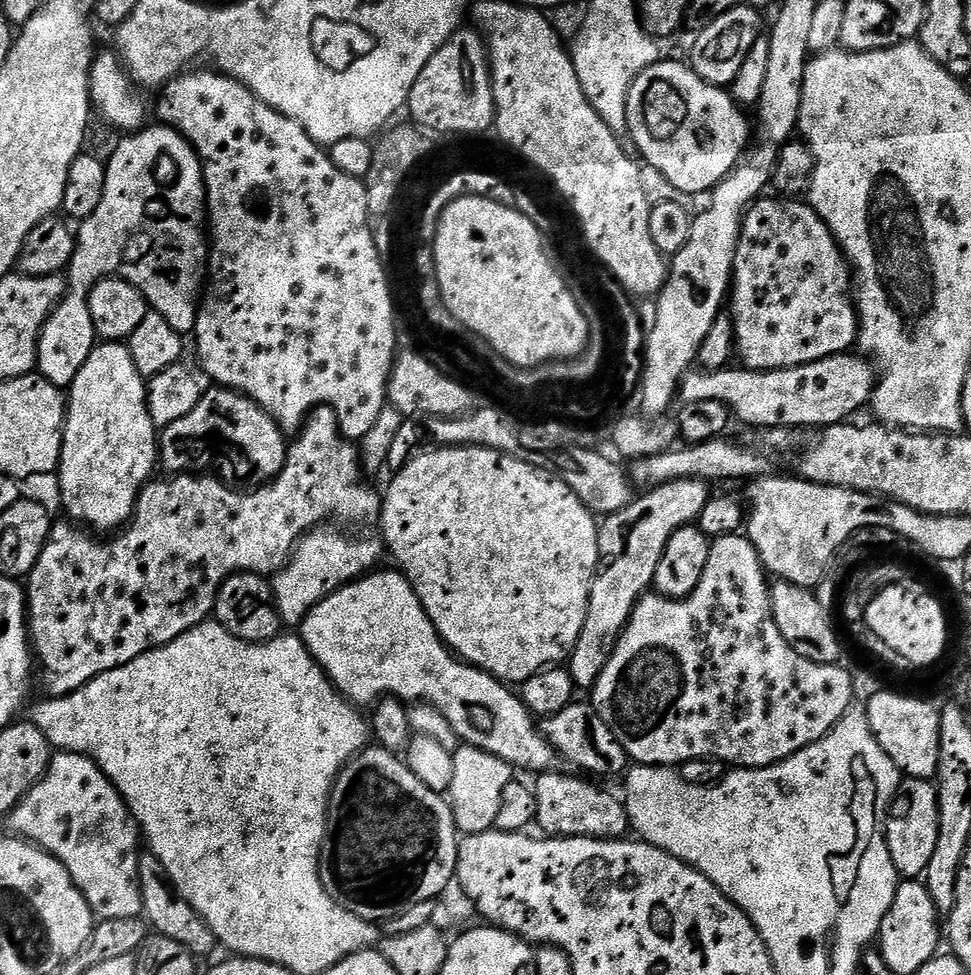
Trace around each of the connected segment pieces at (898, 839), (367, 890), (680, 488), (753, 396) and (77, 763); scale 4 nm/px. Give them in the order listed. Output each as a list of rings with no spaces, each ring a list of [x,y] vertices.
[[[901,779],[886,817],[886,835],[890,858],[894,858],[897,873],[904,878],[923,877],[930,866],[934,846],[938,846],[938,816],[940,807],[936,786],[932,780]]]
[[[369,746],[355,756],[336,779],[336,785],[332,787],[332,806],[331,815],[334,817],[334,840],[336,836],[336,876],[344,883],[344,888],[356,900],[361,900],[364,904],[369,904],[372,908],[392,908],[399,909],[401,906],[426,902],[427,900],[435,901],[439,897],[446,884],[456,875],[456,863],[458,862],[458,850],[460,849],[460,840],[458,839],[458,829],[456,819],[452,813],[451,803],[441,793],[430,790],[418,774],[414,774],[407,763],[397,753],[388,752],[379,746]]]
[[[671,480],[669,484],[660,484],[656,488],[647,489],[643,493],[645,496],[637,495],[632,503],[627,504],[622,510],[603,517],[599,525],[600,566],[596,569],[596,577],[592,583],[584,629],[570,657],[570,671],[577,689],[595,689],[596,680],[599,679],[604,667],[608,665],[608,659],[616,649],[616,643],[620,641],[620,635],[623,634],[624,627],[628,625],[628,619],[632,617],[636,603],[653,587],[658,562],[662,562],[662,554],[670,538],[679,528],[687,528],[693,522],[699,521],[702,510],[710,499],[708,488],[710,484],[706,480]]]
[[[841,354],[798,368],[745,370],[732,366],[716,372],[692,370],[681,380],[678,396],[684,404],[707,406],[713,400],[722,402],[737,421],[755,430],[819,430],[851,421],[859,408],[869,407],[878,383],[878,372],[867,359],[864,360],[855,360],[852,354]]]
[[[57,751],[55,755],[53,755],[52,761],[48,764],[48,773],[24,795],[22,802],[10,813],[10,821],[11,820],[13,826],[17,828],[13,829],[15,829],[21,837],[27,838],[32,842],[38,842],[39,847],[43,848],[45,852],[50,852],[52,855],[58,856],[63,860],[64,865],[68,867],[69,874],[72,875],[72,879],[75,880],[77,886],[84,891],[84,896],[87,897],[89,903],[93,906],[93,911],[96,912],[99,917],[106,920],[110,918],[134,918],[143,913],[144,899],[142,898],[142,890],[140,889],[140,866],[142,863],[140,844],[142,848],[142,836],[138,831],[136,821],[132,819],[129,813],[128,806],[124,802],[124,797],[121,796],[118,789],[114,787],[109,776],[104,773],[103,767],[101,767],[93,757],[87,756],[82,752]]]

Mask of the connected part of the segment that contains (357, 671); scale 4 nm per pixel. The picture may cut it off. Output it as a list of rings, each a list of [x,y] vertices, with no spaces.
[[[373,570],[360,579],[353,580],[352,583],[345,585],[343,588],[337,589],[324,597],[320,603],[313,606],[309,610],[308,615],[298,628],[298,635],[304,644],[310,650],[310,654],[316,659],[316,663],[322,666],[322,670],[328,677],[332,679],[332,684],[339,689],[340,693],[346,699],[351,700],[357,706],[372,706],[385,696],[395,696],[397,700],[405,702],[423,702],[433,708],[438,709],[445,718],[450,722],[450,726],[456,731],[464,744],[473,744],[476,748],[486,748],[495,756],[503,756],[509,764],[517,769],[529,768],[532,774],[542,772],[551,772],[557,767],[558,753],[553,748],[550,741],[545,738],[543,731],[538,727],[537,721],[534,719],[528,707],[524,705],[523,699],[519,695],[516,696],[509,685],[499,681],[495,676],[491,676],[489,672],[481,672],[479,668],[457,658],[450,651],[447,644],[440,639],[436,632],[436,627],[432,624],[432,619],[426,614],[426,610],[422,606],[422,602],[418,598],[418,594],[412,589],[412,584],[408,581],[408,577],[399,570],[391,570],[392,572],[380,572],[381,570]]]

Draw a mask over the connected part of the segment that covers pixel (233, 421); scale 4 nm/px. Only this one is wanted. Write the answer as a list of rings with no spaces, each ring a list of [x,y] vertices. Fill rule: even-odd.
[[[212,386],[201,395],[198,406],[186,414],[186,418],[178,418],[178,422],[163,429],[158,436],[158,464],[168,474],[196,474],[201,470],[218,471],[219,479],[229,486],[263,486],[276,479],[276,475],[284,469],[288,459],[289,445],[286,434],[266,414],[266,410],[256,404],[249,396],[234,392],[230,388]]]

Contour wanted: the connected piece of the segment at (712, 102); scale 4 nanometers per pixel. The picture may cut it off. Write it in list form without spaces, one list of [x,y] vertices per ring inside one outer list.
[[[664,58],[649,66],[632,84],[632,89],[628,95],[628,136],[630,140],[636,143],[637,150],[644,155],[644,159],[642,159],[643,163],[660,170],[665,175],[665,178],[672,182],[678,190],[708,194],[734,171],[737,164],[740,163],[742,157],[745,155],[746,149],[749,147],[748,136],[750,140],[750,128],[748,132],[748,120],[739,111],[743,112],[738,107],[736,101],[733,100],[731,91],[725,90],[718,84],[708,84],[697,72],[692,71],[687,63],[679,64],[676,60],[667,60],[667,58]]]

